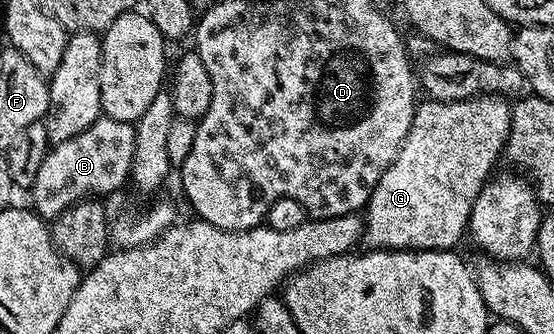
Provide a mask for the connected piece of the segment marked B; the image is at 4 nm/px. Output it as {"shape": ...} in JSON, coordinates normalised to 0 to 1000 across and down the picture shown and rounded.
{"shape":[[[195,353],[173,359],[150,401],[135,401],[135,413],[121,413],[121,425],[97,431],[76,473],[69,521],[56,560],[60,581],[58,620],[76,653],[101,653],[114,629],[155,593],[190,593],[195,575],[218,563],[233,539],[233,512],[240,494],[244,461],[244,380],[229,365],[208,365]]]}

